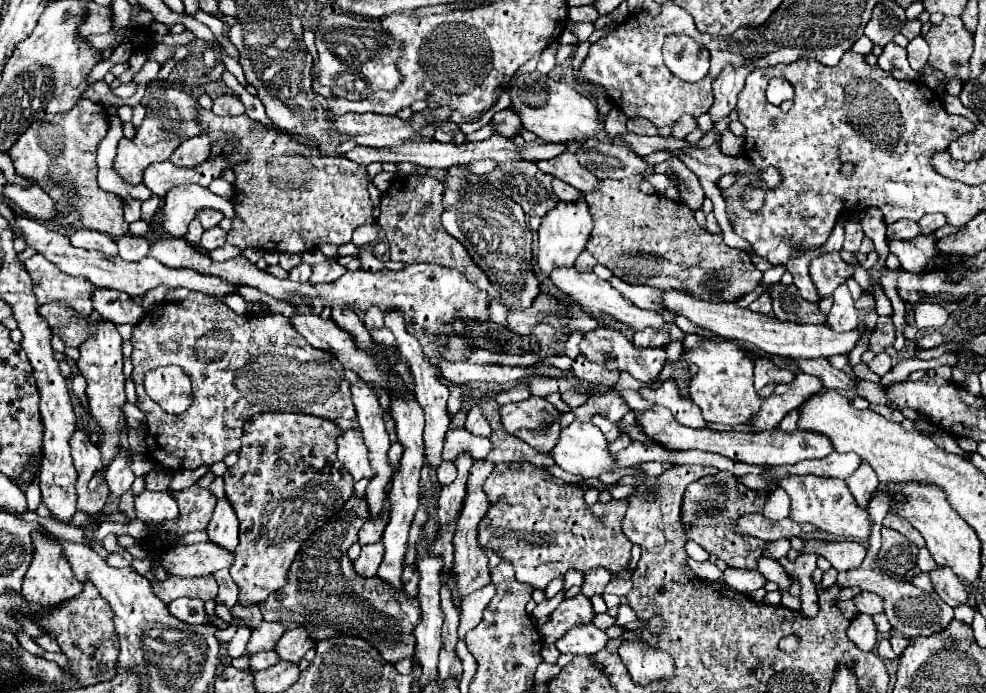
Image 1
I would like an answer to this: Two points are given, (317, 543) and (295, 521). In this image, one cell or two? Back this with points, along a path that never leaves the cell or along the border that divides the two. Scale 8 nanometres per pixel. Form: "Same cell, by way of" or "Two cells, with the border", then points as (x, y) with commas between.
Two cells, with the border (264, 602), (273, 591), (278, 591), (286, 585), (289, 567), (293, 559), (298, 555), (303, 543), (354, 496)

